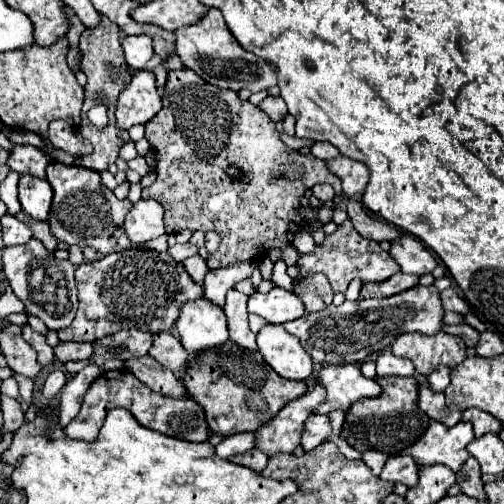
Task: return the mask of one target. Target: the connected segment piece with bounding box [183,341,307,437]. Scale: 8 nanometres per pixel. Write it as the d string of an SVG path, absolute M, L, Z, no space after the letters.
M233 341L221 347L199 353L199 359L187 363L183 375L183 387L205 409L211 433L235 435L243 431L255 431L261 423L267 423L289 401L301 397L307 391L303 381L287 381L279 377L261 357L259 351L249 351Z

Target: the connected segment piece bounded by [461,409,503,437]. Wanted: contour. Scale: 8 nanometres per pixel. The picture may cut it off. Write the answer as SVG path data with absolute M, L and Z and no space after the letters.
M467 409L467 411L463 411L463 413L461 413L461 421L473 423L475 437L481 437L481 435L491 433L491 431L499 433L501 427L503 427L495 417L491 417L489 413L485 413L485 411L481 411L481 409Z

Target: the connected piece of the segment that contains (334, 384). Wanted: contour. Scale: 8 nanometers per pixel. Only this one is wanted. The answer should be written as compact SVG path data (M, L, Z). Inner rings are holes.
M327 365L319 371L317 383L325 387L325 401L315 409L317 413L329 413L335 409L347 411L351 403L381 393L375 379L363 377L357 365Z

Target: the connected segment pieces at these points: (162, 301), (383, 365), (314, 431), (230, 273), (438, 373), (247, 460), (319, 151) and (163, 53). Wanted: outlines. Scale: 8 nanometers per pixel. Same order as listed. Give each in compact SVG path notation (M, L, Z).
M125 249L123 253L109 253L103 259L83 263L75 271L75 283L79 309L73 323L57 331L59 341L91 343L123 327L151 333L169 331L179 319L179 307L203 295L201 285L193 283L183 263L153 249Z
M383 351L377 357L377 375L385 377L385 375L415 375L415 367L409 359L403 357L395 357L391 351Z
M311 415L307 417L305 425L303 425L303 433L301 433L301 447L307 451L315 449L319 443L327 441L327 437L331 435L331 425L329 425L329 417L327 415Z
M243 261L243 263L231 263L227 267L221 269L213 269L207 273L205 277L205 299L209 299L211 303L225 303L225 293L239 281L249 279L253 273L253 263Z
M439 365L427 379L429 379L429 385L433 391L445 391L447 383L449 383L449 373L451 369L445 367L445 365Z
M255 449L255 451L247 451L247 453L243 453L243 455L235 455L235 457L231 457L229 461L239 463L239 465L245 465L245 467L255 469L255 471L263 471L263 467L265 467L265 463L267 463L267 457Z
M315 143L315 145L311 145L311 155L327 161L327 159L333 159L335 155L339 155L339 151L335 151L335 147L331 147L331 143Z
M141 25L141 33L153 39L153 49L161 59L165 59L167 55L175 51L175 33L169 33L159 27L151 27L151 25Z

